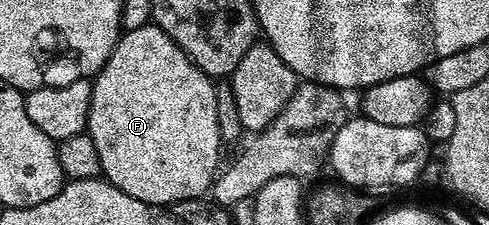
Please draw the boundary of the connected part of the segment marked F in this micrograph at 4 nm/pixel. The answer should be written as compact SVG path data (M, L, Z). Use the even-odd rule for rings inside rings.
M154 23L145 27L137 27L137 31L124 32L113 47L105 67L101 67L101 71L96 73L91 81L91 102L89 103L89 115L87 116L87 127L85 130L97 149L102 176L106 181L113 183L113 187L125 191L125 195L133 195L133 199L141 199L141 203L145 203L148 207L156 207L155 205L170 207L181 199L203 197L210 190L211 183L215 180L217 170L220 168L219 149L221 150L221 142L219 139L219 128L217 127L217 95L215 94L215 86L216 82L204 75L191 62L189 55L185 55L185 51L181 51L181 47L177 47L177 43L173 43L173 39L169 39L169 35L165 35L165 31L161 31Z

